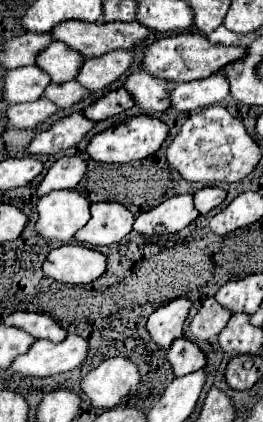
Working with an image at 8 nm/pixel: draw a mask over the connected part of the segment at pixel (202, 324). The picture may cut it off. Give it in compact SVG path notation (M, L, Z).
M208 298L188 326L190 336L194 340L208 340L210 336L216 336L226 326L230 316L232 314L226 308L222 308L214 298Z

